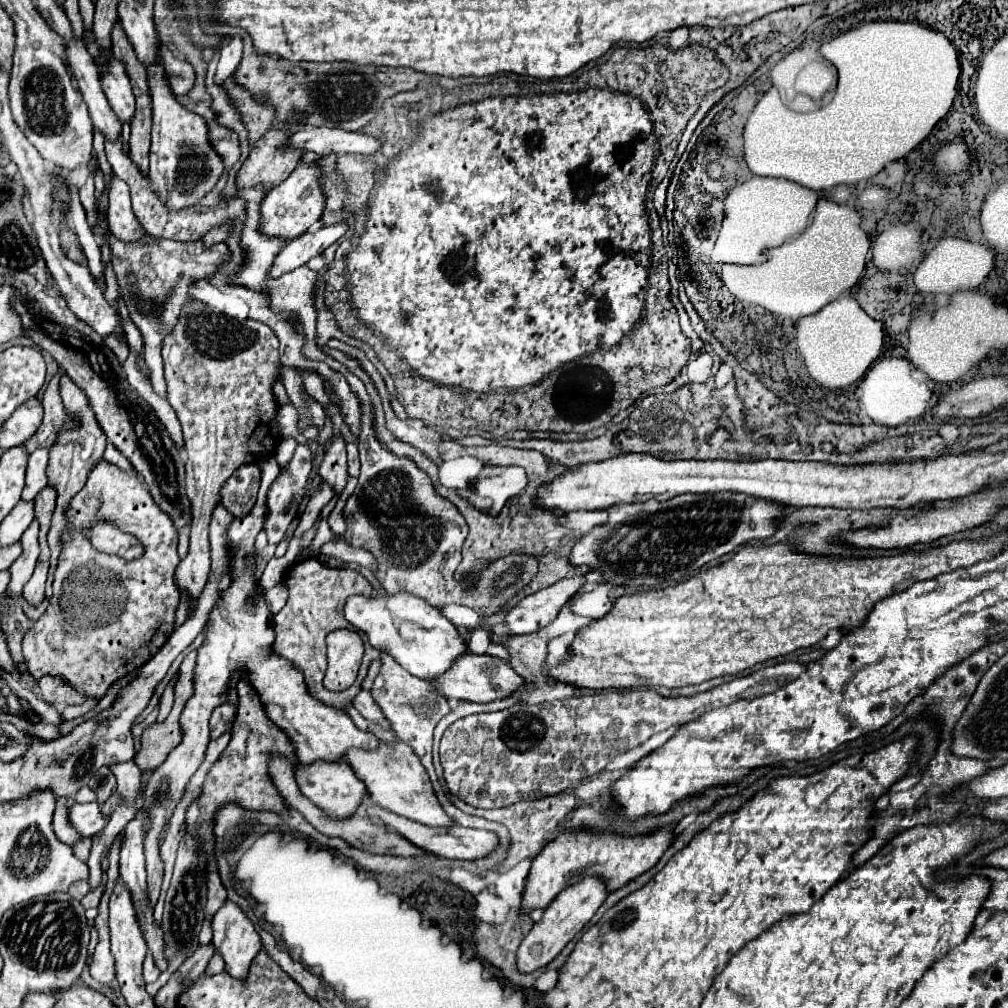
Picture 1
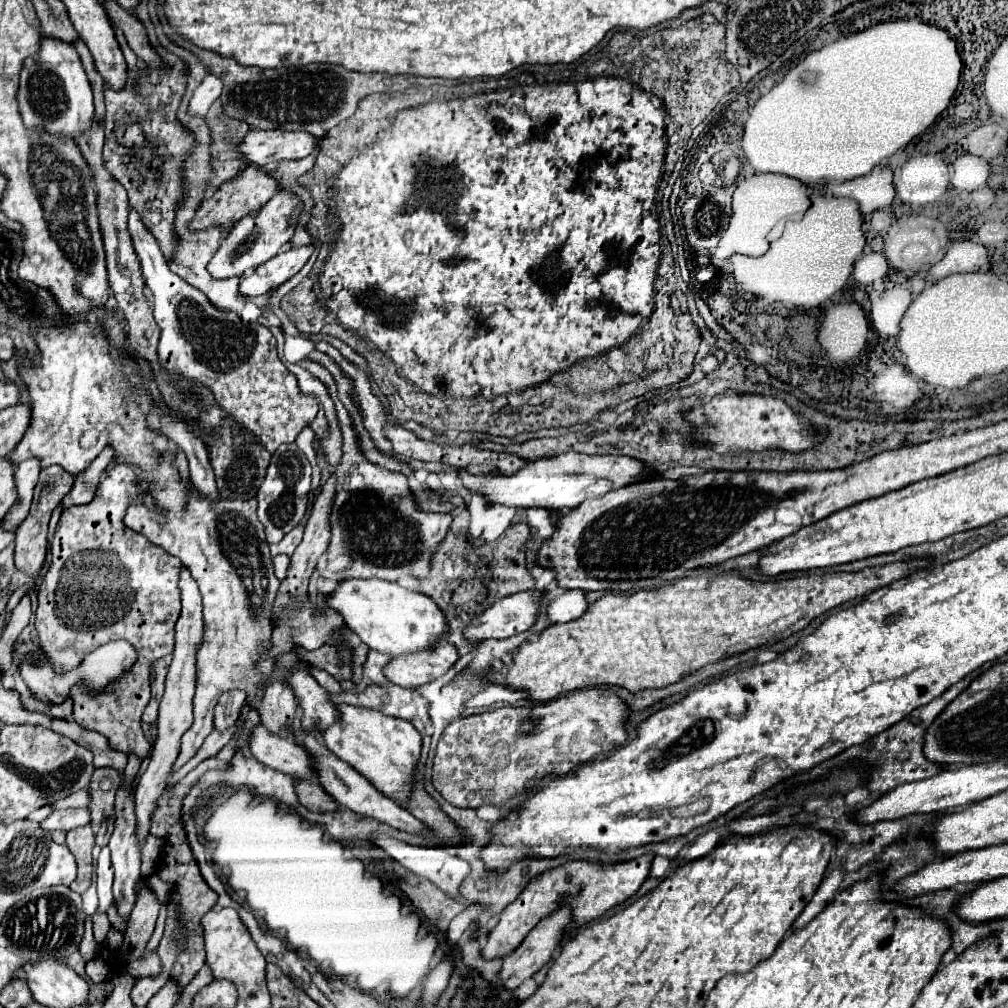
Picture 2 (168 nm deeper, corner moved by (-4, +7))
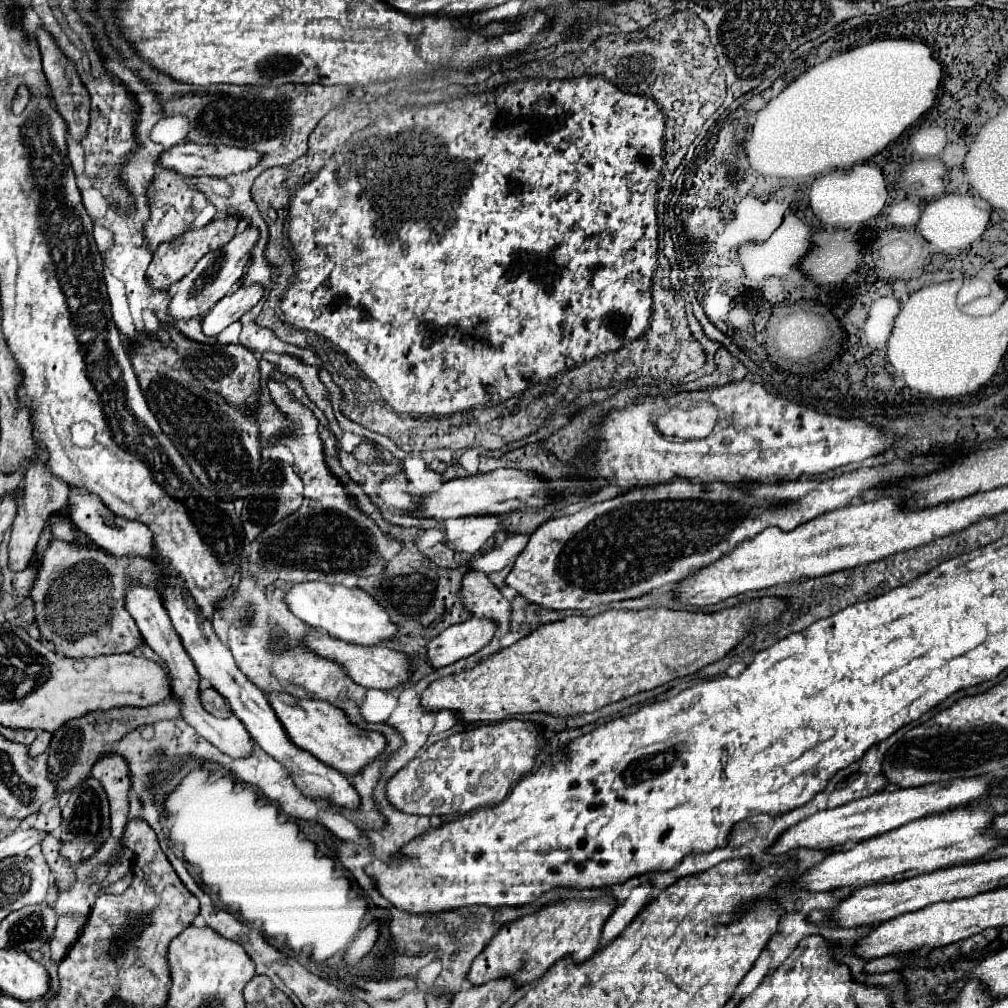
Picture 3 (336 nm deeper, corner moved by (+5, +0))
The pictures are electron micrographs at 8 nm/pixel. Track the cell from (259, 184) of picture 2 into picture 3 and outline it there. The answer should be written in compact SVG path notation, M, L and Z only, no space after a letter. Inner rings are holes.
M218 217L214 221L210 221L208 225L200 227L200 229L190 229L186 233L186 237L182 237L182 241L174 241L174 245L160 245L152 257L152 263L146 269L146 281L150 283L150 287L158 289L158 291L166 291L170 289L174 283L178 283L178 279L186 273L190 273L190 269L194 269L194 265L210 251L216 251L220 247L224 247L236 231L238 219L232 217Z

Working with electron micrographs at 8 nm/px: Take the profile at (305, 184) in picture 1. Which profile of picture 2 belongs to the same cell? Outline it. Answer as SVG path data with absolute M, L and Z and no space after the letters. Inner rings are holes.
M279 190L269 202L265 202L257 210L257 214L251 212L251 214L243 216L237 222L237 226L229 232L229 236L223 240L219 252L207 264L207 270L211 272L211 276L213 278L231 278L237 274L245 274L247 270L257 268L259 264L263 264L269 258L273 258L275 254L279 254L279 250L283 246L287 246L287 242L291 242L291 238L295 234L295 226L299 222L301 208L303 208L303 204L297 194Z

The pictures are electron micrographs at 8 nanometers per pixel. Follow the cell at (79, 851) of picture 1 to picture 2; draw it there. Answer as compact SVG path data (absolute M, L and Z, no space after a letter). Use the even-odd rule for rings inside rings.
M83 826L77 828L73 832L67 834L67 846L69 850L75 854L77 858L77 866L79 866L79 874L75 878L75 882L71 884L71 888L79 894L83 894L92 878L92 850L95 846L95 832L91 826Z

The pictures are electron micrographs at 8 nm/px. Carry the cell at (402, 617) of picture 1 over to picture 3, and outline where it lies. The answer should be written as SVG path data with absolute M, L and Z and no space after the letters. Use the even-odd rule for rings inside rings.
M304 581L290 587L290 591L284 595L284 603L292 615L302 619L308 627L320 627L342 641L376 645L396 633L396 625L392 625L388 613L360 589L348 589L344 585L330 585L324 581Z

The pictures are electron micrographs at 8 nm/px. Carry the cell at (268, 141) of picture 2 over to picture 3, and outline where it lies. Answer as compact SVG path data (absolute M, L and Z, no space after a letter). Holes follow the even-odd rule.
M184 143L184 145L174 145L172 149L166 149L158 157L158 165L170 171L176 171L184 177L202 177L202 175L212 175L212 177L228 177L236 173L244 173L250 167L254 167L260 161L260 153L248 151L248 149L236 149L236 147L226 147L226 145L196 145L196 143Z

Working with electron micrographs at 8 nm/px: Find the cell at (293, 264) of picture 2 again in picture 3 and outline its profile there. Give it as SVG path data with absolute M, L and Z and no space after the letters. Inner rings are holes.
M240 287L232 295L224 297L210 309L210 313L202 319L202 333L206 337L216 337L224 327L238 321L248 309L252 309L262 297L262 287Z

